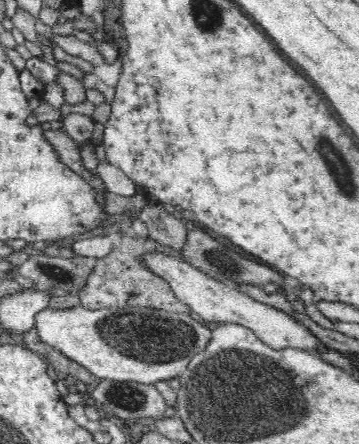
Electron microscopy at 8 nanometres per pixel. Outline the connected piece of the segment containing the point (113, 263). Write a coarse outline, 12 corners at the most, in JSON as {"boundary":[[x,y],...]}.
{"boundary":[[122,230],[78,291],[88,310],[143,306],[189,315],[168,281],[137,262],[163,249]]}

